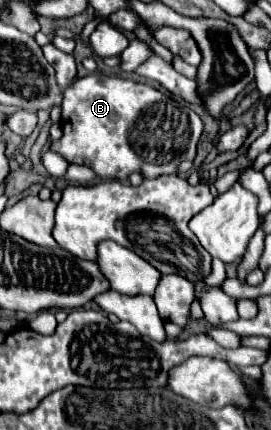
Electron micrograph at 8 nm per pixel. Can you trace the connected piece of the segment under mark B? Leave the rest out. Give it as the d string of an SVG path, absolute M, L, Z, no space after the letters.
M89 74L77 80L63 94L61 130L63 138L59 142L53 142L51 148L61 156L65 156L67 162L91 166L103 180L125 180L131 172L139 172L143 178L173 174L177 172L181 162L193 162L197 140L203 132L203 122L189 108L189 104L179 104L169 94L145 82L135 82L117 76Z

